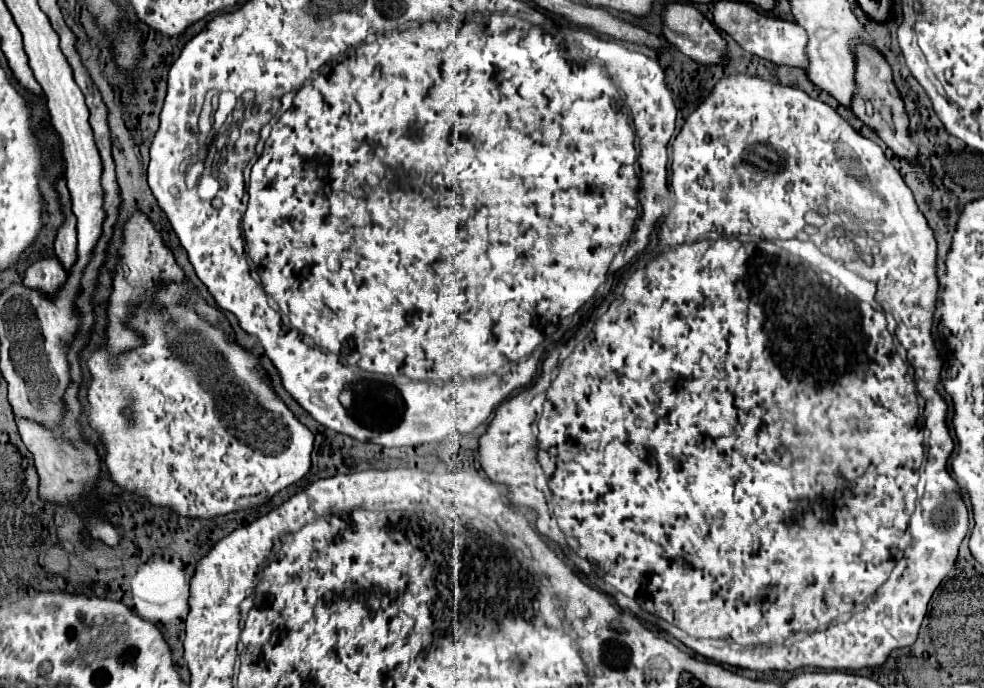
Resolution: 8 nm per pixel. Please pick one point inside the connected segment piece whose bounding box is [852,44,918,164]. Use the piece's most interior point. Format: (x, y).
(878, 104)

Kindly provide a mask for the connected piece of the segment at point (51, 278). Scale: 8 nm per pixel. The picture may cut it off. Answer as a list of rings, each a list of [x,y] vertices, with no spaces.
[[[44,258],[26,270],[24,284],[42,292],[44,296],[54,296],[54,292],[58,292],[64,286],[66,276],[68,274],[64,272],[58,258]]]

